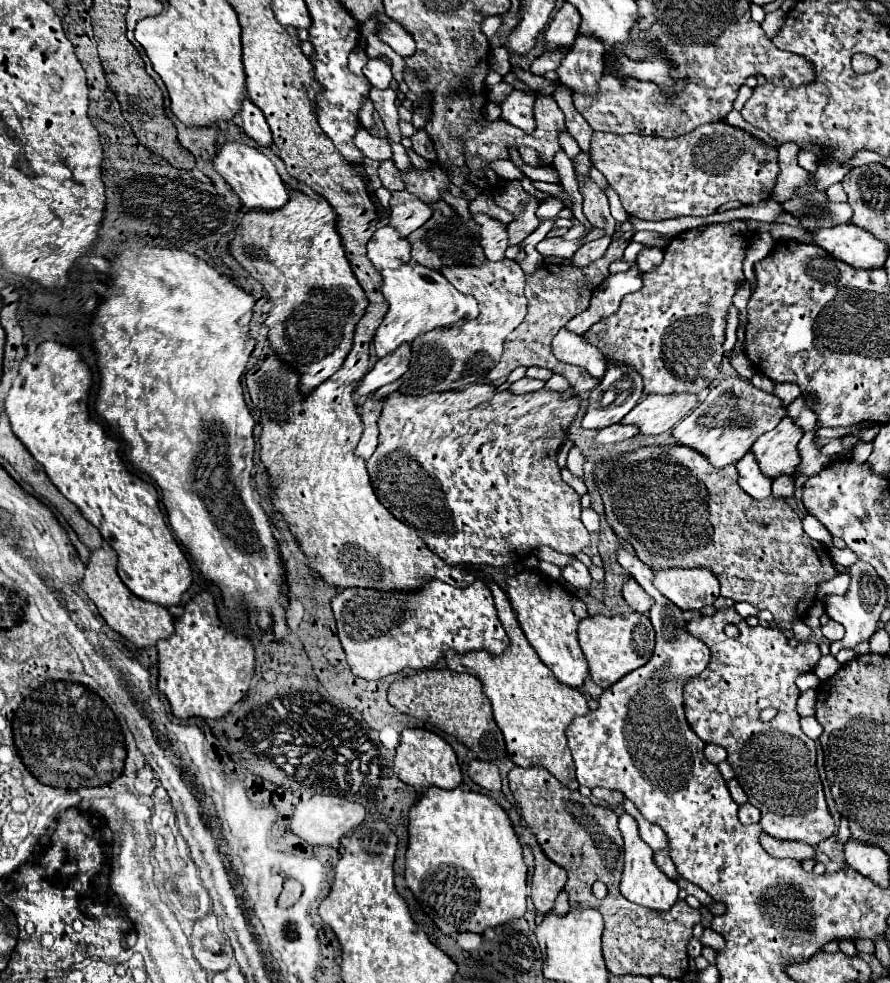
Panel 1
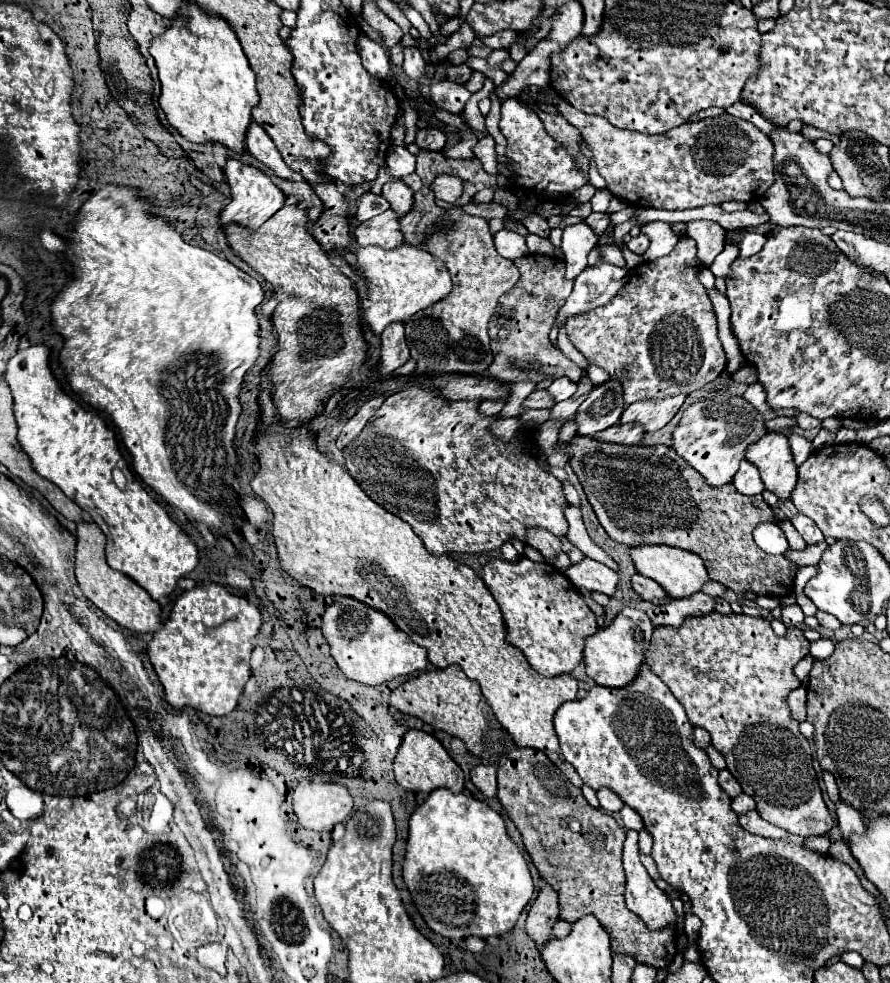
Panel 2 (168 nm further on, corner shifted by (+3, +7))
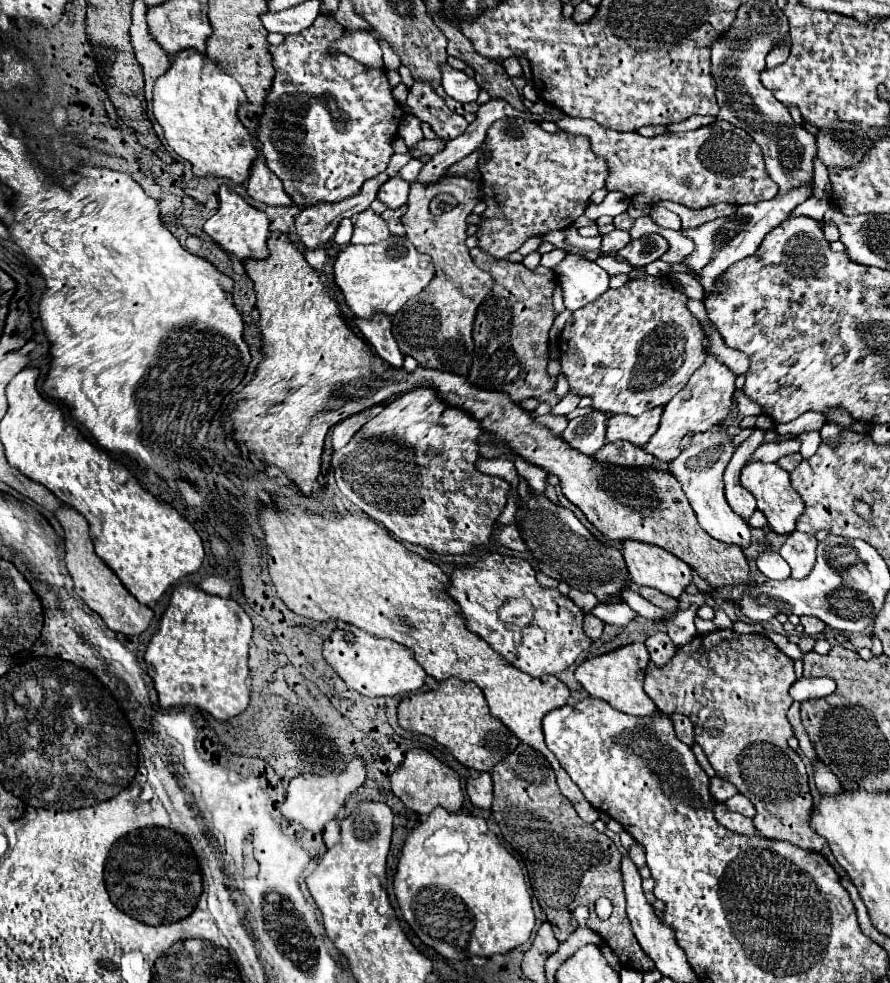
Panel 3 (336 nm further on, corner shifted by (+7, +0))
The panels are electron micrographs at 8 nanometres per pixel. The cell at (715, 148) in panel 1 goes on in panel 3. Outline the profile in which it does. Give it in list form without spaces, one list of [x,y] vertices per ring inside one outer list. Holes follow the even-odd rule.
[[[545,101],[541,103],[547,111],[557,111],[561,115],[555,121],[561,131],[589,137],[593,153],[605,159],[609,167],[605,189],[623,193],[631,203],[645,203],[653,207],[657,201],[673,201],[695,211],[717,203],[759,203],[777,195],[777,185],[765,171],[761,147],[747,131],[741,131],[727,121],[715,121],[687,133],[643,137],[639,133],[617,133],[601,127],[593,119],[569,117],[557,107]]]

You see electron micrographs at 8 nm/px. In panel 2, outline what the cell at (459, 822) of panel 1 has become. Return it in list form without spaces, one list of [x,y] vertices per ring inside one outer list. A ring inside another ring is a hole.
[[[439,788],[413,812],[409,820],[409,840],[403,860],[403,882],[407,884],[417,912],[427,926],[447,940],[463,940],[467,936],[501,936],[517,924],[523,908],[533,896],[533,880],[519,846],[507,836],[503,818],[487,804],[467,794],[453,794]]]

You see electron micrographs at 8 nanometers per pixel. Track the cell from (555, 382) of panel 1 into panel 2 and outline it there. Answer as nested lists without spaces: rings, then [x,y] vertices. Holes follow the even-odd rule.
[[[557,378],[557,380],[553,380],[553,384],[549,386],[547,392],[553,394],[553,398],[557,398],[557,402],[561,402],[561,400],[571,398],[575,394],[575,390],[577,390],[575,382],[571,382],[567,378]]]

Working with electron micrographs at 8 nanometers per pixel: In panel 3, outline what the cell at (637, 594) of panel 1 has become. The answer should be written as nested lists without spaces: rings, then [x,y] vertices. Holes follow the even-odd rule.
[[[641,587],[641,589],[639,589],[639,595],[641,595],[643,599],[647,599],[649,603],[665,609],[665,611],[675,611],[675,609],[677,609],[677,603],[679,603],[677,599],[665,595],[665,593],[661,593],[661,591],[653,589],[653,587]]]

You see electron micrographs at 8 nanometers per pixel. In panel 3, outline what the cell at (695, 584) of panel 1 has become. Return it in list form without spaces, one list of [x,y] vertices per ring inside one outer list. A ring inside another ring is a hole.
[[[637,541],[623,543],[623,557],[629,579],[635,585],[659,589],[669,597],[679,597],[693,581],[693,569],[673,553]]]

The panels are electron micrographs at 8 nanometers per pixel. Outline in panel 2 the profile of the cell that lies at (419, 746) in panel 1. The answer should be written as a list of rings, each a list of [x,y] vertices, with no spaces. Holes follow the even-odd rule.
[[[409,730],[399,746],[399,752],[393,762],[395,768],[395,778],[397,784],[403,786],[405,790],[413,792],[433,792],[437,788],[449,788],[451,792],[463,792],[465,786],[465,776],[463,770],[453,762],[453,758],[447,754],[447,750],[441,746],[441,742],[419,730]]]

